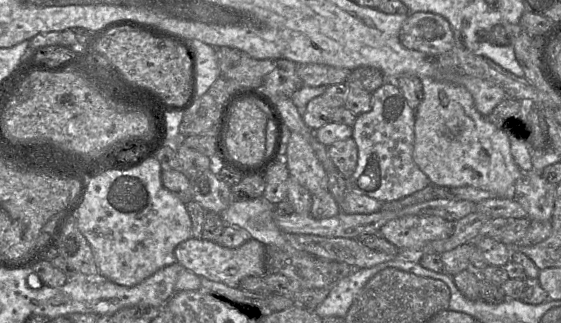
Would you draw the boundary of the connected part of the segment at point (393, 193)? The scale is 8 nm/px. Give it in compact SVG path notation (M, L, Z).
M385 81L378 89L371 94L371 110L356 116L354 125L352 126L352 138L354 139L358 149L357 165L352 176L347 179L348 188L360 194L367 195L371 198L377 199L380 202L394 201L405 196L408 196L418 190L423 189L431 182L427 175L423 173L413 160L413 143L414 143L414 123L415 123L415 110L413 110L407 100L404 98L402 92L396 85L395 81Z

